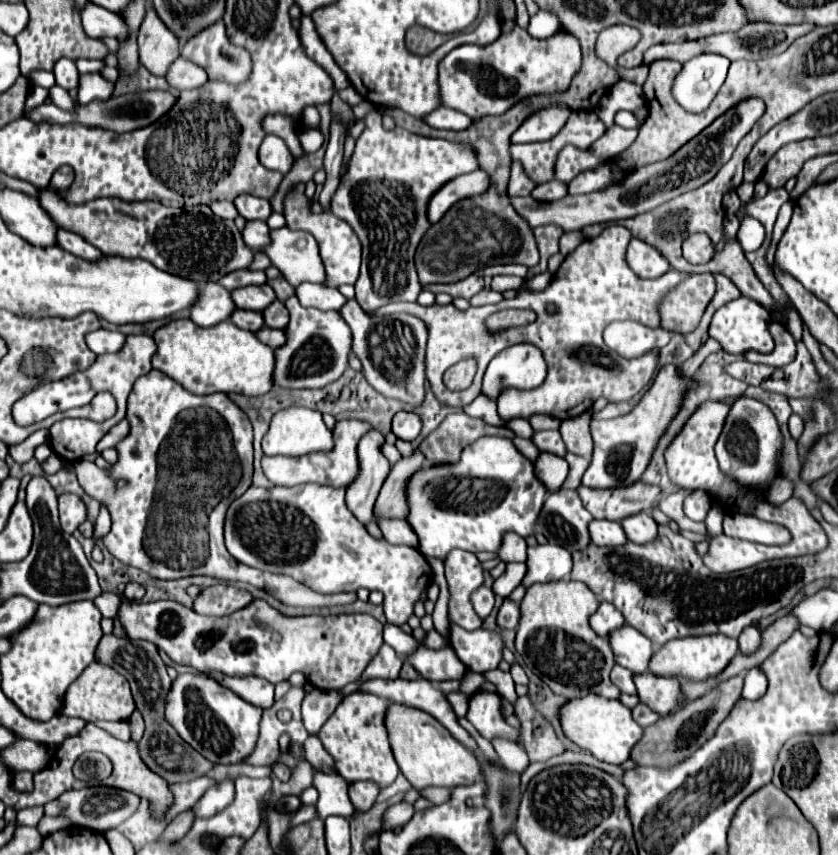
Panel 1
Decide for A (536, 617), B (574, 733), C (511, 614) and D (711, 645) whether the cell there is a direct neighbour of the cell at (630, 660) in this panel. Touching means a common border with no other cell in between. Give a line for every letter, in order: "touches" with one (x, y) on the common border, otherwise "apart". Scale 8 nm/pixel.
A: touches (612, 650)
B: apart
C: apart
D: touches (650, 661)

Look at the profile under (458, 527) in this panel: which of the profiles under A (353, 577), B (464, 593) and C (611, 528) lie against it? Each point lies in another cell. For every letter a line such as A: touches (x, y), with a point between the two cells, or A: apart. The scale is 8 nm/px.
A: touches (422, 553)
B: touches (458, 549)
C: apart

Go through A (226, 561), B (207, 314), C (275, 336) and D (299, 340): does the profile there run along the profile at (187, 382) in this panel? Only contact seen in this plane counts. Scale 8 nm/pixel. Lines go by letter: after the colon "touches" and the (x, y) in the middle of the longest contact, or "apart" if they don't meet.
A: touches (184, 387)
B: touches (208, 327)
C: touches (264, 343)
D: touches (274, 369)

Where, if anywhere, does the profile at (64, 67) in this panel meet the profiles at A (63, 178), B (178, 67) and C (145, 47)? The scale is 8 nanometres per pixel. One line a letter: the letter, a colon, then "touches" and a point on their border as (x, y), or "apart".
A: apart
B: apart
C: apart

